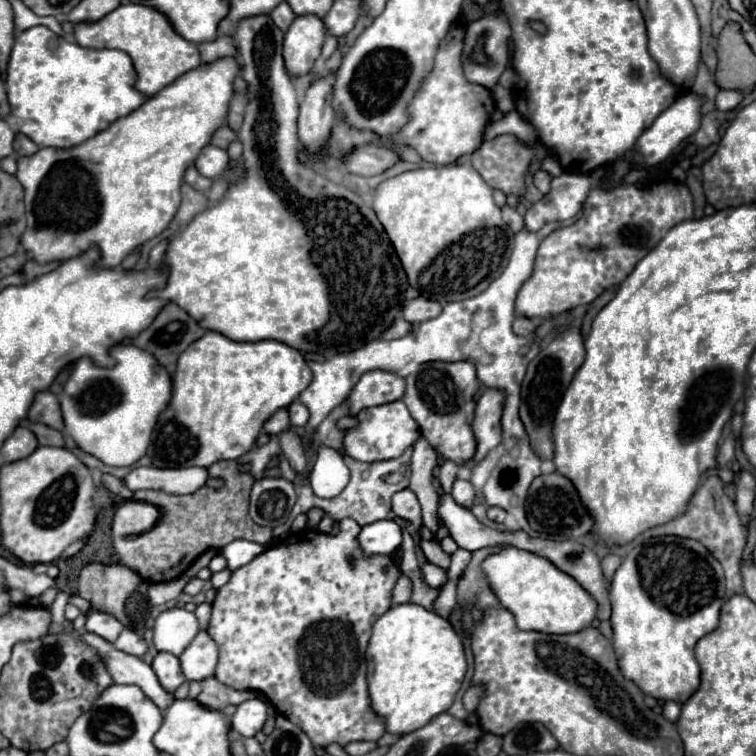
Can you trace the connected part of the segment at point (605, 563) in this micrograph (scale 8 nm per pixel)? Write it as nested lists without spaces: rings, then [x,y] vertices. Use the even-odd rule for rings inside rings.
[[[607,554],[603,560],[601,560],[601,566],[603,566],[603,574],[605,578],[611,578],[615,574],[615,568],[621,564],[621,558],[617,554]]]

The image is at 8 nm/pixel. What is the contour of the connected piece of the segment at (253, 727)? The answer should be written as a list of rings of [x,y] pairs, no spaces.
[[[259,698],[245,700],[237,706],[237,712],[231,718],[233,730],[241,736],[255,736],[269,718],[269,708],[269,702],[263,702]]]

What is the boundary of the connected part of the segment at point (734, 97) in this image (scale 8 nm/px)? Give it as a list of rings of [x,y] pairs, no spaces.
[[[719,90],[719,94],[715,96],[715,104],[717,104],[717,110],[721,112],[731,112],[739,106],[743,94],[741,92],[735,92],[735,90]]]

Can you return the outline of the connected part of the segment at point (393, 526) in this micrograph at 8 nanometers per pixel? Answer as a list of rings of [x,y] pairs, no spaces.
[[[377,520],[373,524],[363,526],[359,534],[361,550],[371,554],[391,554],[401,544],[401,526],[395,520]]]

